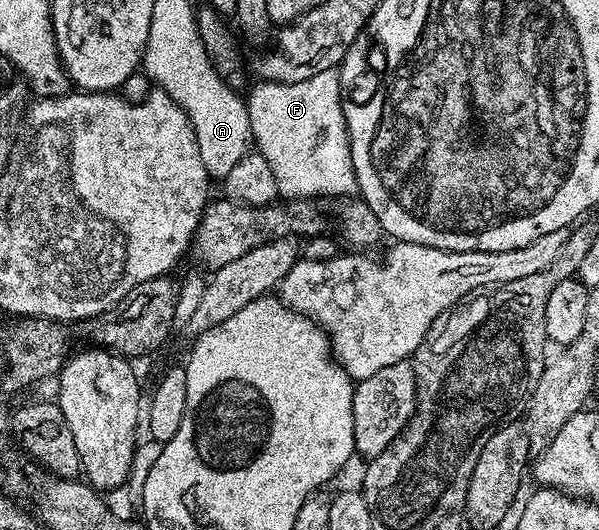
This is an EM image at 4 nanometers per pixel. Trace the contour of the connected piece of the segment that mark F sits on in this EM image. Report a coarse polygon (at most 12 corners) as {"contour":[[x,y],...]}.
{"contour":[[339,73],[261,81],[255,149],[288,200],[355,195]]}

